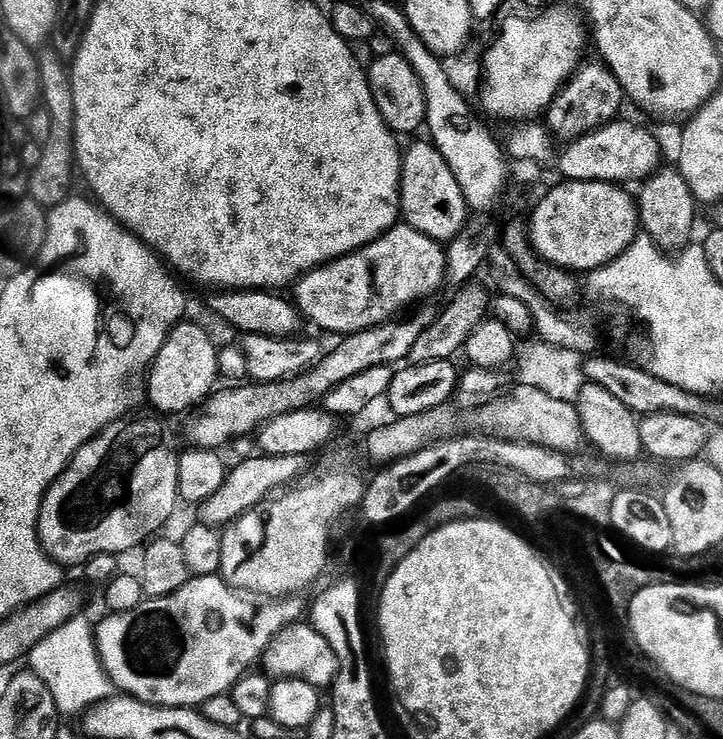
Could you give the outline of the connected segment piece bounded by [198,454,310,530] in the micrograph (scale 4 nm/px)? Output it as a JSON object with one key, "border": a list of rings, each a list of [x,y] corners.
{"border":[[[255,454],[249,460],[241,462],[237,468],[229,471],[227,479],[224,480],[222,490],[214,494],[204,504],[199,505],[199,519],[206,525],[220,530],[231,524],[233,520],[245,515],[251,508],[259,508],[269,498],[275,497],[287,484],[292,484],[304,472],[304,467],[310,462],[308,456],[274,457],[263,454]]]}

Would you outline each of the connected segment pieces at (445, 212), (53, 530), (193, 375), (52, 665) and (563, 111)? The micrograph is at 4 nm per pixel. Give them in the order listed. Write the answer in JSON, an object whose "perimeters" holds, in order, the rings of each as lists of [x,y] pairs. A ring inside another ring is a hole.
{"perimeters":[[[[427,139],[410,145],[403,153],[400,166],[400,210],[403,219],[411,228],[426,234],[431,240],[441,242],[451,242],[454,238],[458,238],[458,234],[470,219],[470,209],[462,194],[462,186],[458,186],[458,178],[454,178],[450,166],[446,166],[446,158],[442,158],[439,150]]],[[[133,415],[111,424],[96,439],[79,448],[72,455],[67,470],[49,486],[40,507],[36,533],[40,536],[40,547],[45,555],[57,564],[80,566],[98,554],[121,554],[131,548],[139,549],[145,541],[155,537],[159,533],[156,531],[175,514],[176,504],[181,503],[178,490],[180,452],[171,430],[160,421],[163,419],[151,415]]],[[[181,322],[168,336],[168,341],[156,355],[146,377],[146,400],[152,403],[157,413],[188,412],[203,405],[217,387],[220,376],[218,370],[218,344],[200,324]],[[196,404],[196,405],[195,405]],[[193,407],[193,408],[192,408]],[[192,408],[192,409],[191,409]]],[[[81,614],[58,626],[58,630],[42,638],[42,642],[38,642],[38,646],[34,646],[34,650],[26,657],[27,667],[45,683],[57,704],[59,715],[64,718],[79,717],[95,704],[101,704],[111,697],[114,692],[112,679],[106,674],[96,649],[93,621],[88,621],[86,616]]],[[[603,62],[588,63],[581,63],[571,80],[554,98],[546,113],[547,127],[557,141],[571,142],[588,132],[604,127],[605,124],[612,123],[621,115],[620,107],[626,104],[624,87],[609,70],[608,65]]]]}

